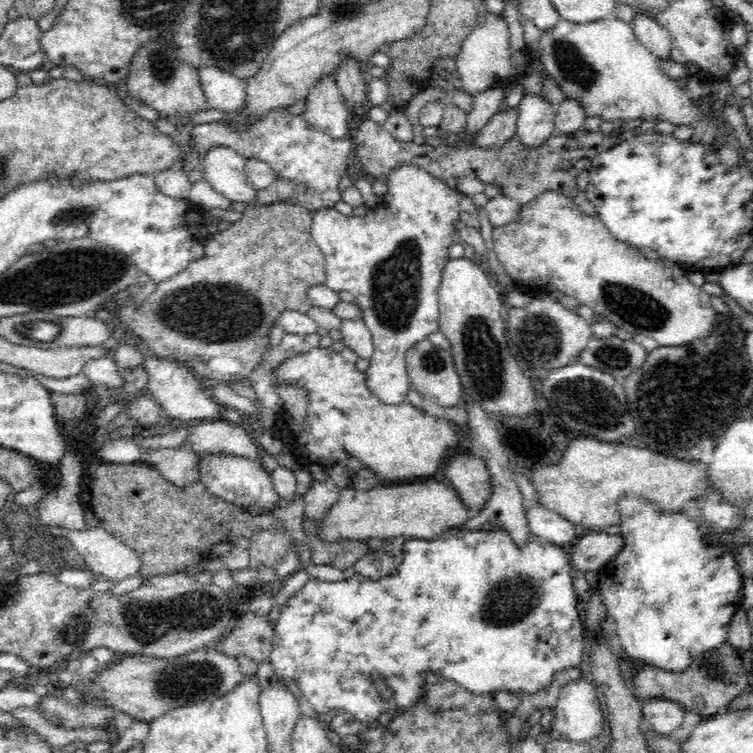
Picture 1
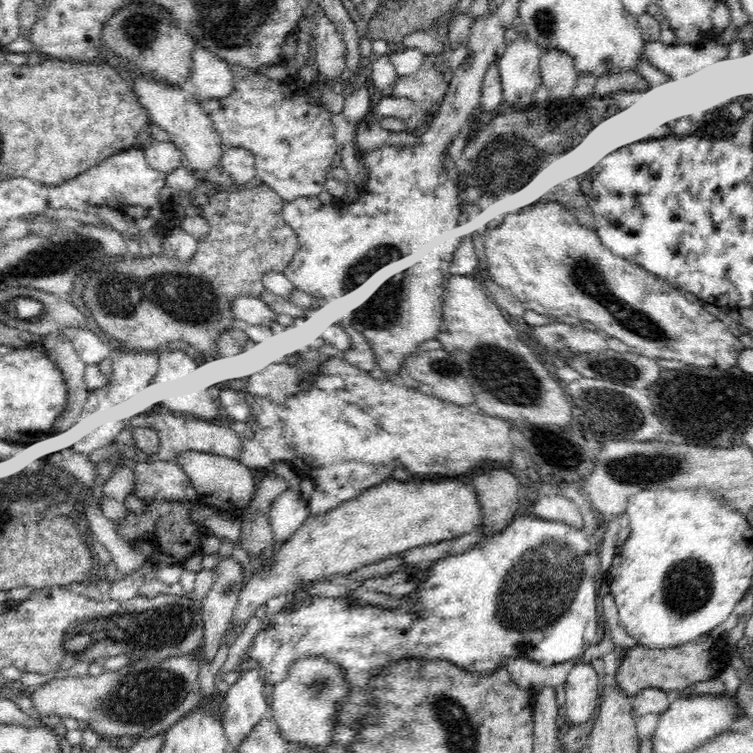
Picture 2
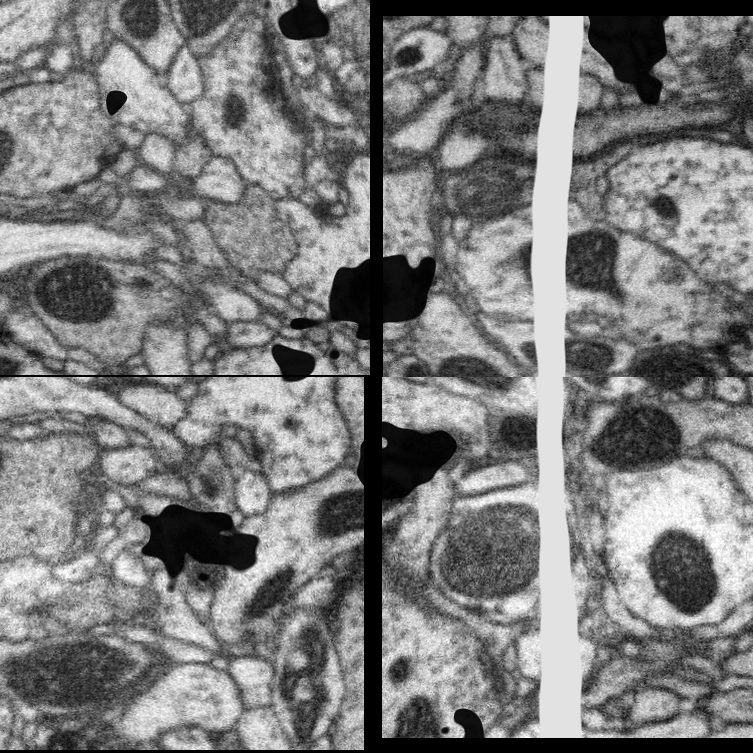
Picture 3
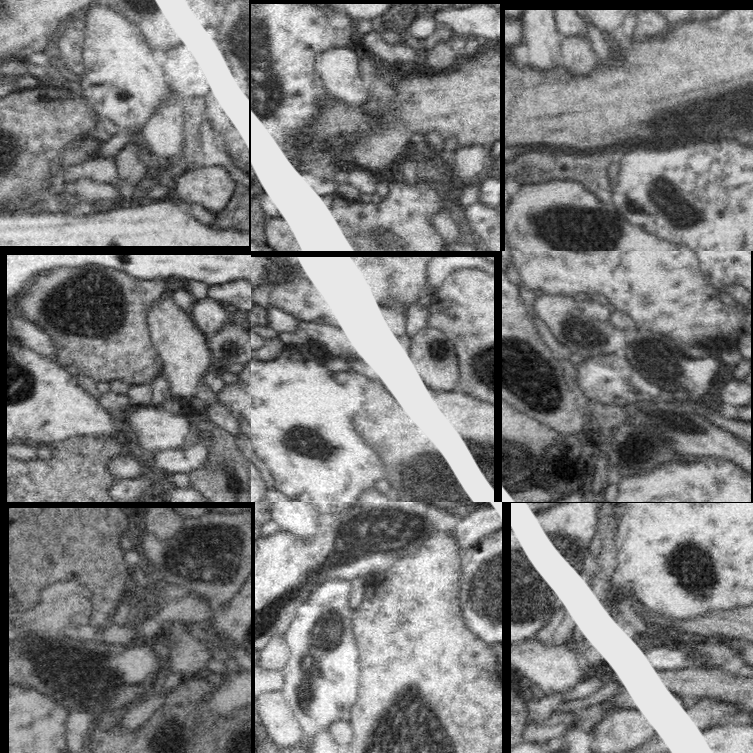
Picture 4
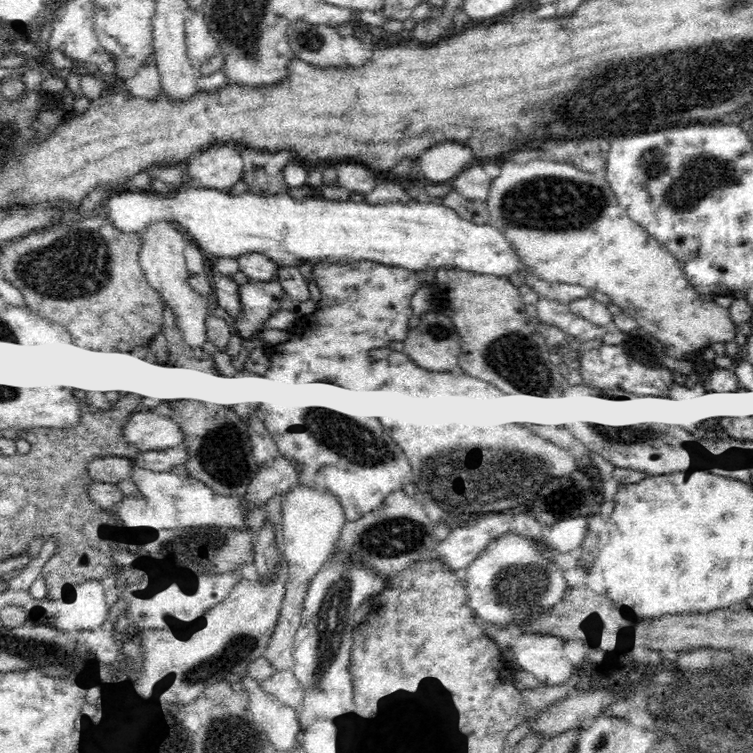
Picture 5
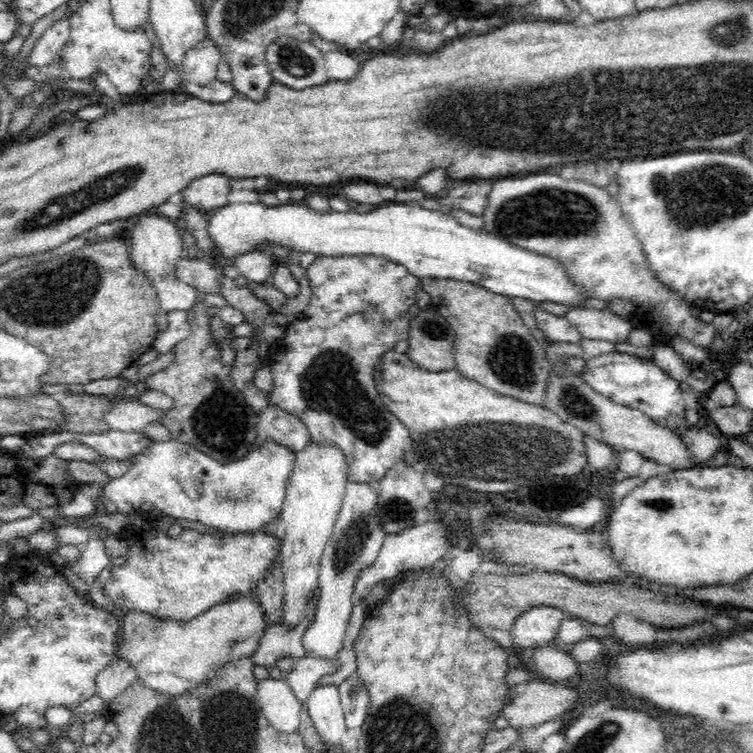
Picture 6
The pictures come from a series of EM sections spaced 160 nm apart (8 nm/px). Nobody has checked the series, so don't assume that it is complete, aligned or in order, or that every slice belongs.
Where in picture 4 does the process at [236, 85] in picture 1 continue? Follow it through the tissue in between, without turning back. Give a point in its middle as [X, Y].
[186, 70]

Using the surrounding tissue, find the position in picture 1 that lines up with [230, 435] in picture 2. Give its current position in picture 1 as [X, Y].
[226, 420]

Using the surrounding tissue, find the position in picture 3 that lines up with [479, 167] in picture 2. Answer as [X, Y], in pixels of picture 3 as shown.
[460, 196]

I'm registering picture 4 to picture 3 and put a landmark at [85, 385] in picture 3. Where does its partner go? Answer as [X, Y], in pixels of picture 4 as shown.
[111, 410]

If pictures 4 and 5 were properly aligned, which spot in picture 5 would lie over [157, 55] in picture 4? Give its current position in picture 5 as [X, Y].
[170, 35]

